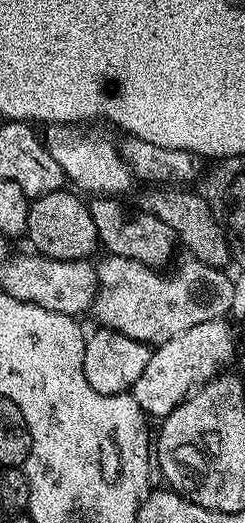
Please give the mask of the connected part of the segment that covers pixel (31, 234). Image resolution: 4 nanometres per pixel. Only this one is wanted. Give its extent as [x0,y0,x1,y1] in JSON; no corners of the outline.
[25,188,99,262]

